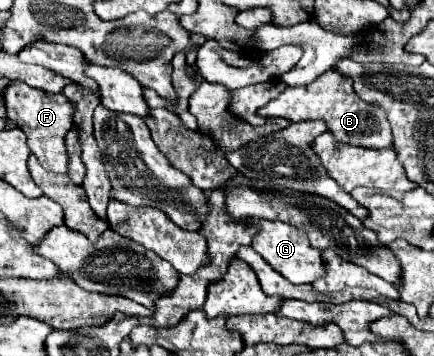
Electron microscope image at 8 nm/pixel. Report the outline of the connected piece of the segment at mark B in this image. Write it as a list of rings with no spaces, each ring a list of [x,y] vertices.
[[[328,70],[318,76],[314,82],[298,88],[286,88],[276,100],[258,110],[260,116],[266,118],[286,118],[290,122],[306,122],[306,120],[322,120],[328,126],[328,132],[344,144],[362,146],[382,150],[390,146],[392,134],[386,114],[378,106],[370,106],[358,96],[354,96],[352,80],[344,80],[336,70]]]

